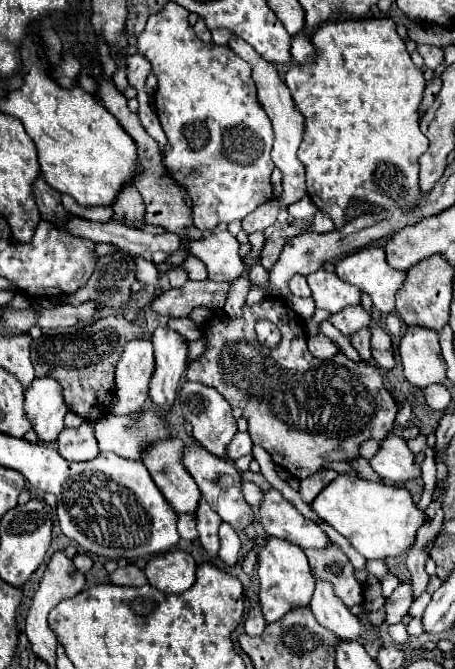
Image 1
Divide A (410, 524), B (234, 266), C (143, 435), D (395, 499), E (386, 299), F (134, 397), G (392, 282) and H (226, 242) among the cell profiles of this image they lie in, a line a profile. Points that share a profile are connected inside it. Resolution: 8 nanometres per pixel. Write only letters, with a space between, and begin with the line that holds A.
A D
B H
C
E G
F

